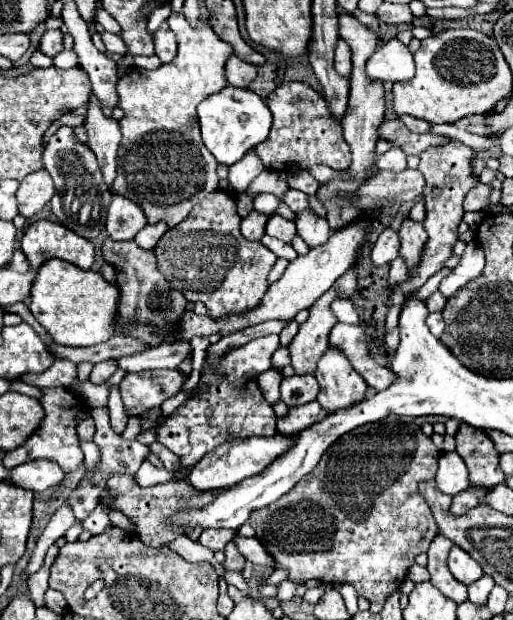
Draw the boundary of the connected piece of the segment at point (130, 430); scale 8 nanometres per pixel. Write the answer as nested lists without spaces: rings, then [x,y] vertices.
[[[140,416],[129,417],[127,426],[121,434],[124,439],[136,439],[137,435],[141,432],[141,420]]]

